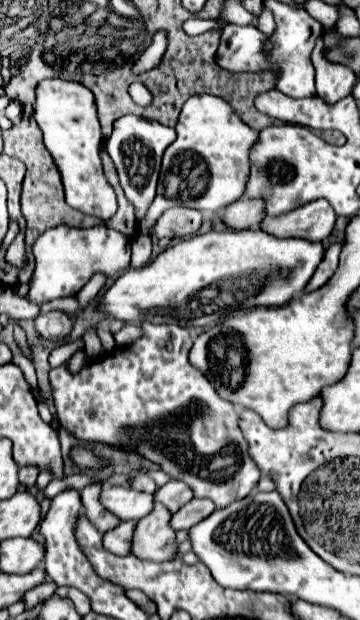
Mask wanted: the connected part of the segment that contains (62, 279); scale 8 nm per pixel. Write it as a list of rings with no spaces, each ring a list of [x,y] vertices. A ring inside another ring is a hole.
[[[56,226],[46,230],[34,244],[36,270],[30,280],[30,300],[50,302],[62,296],[76,296],[80,288],[90,280],[92,274],[104,272],[106,276],[114,276],[120,270],[126,270],[131,261],[131,242],[116,230],[108,230],[106,226],[94,226],[88,230],[78,230],[70,226]]]

